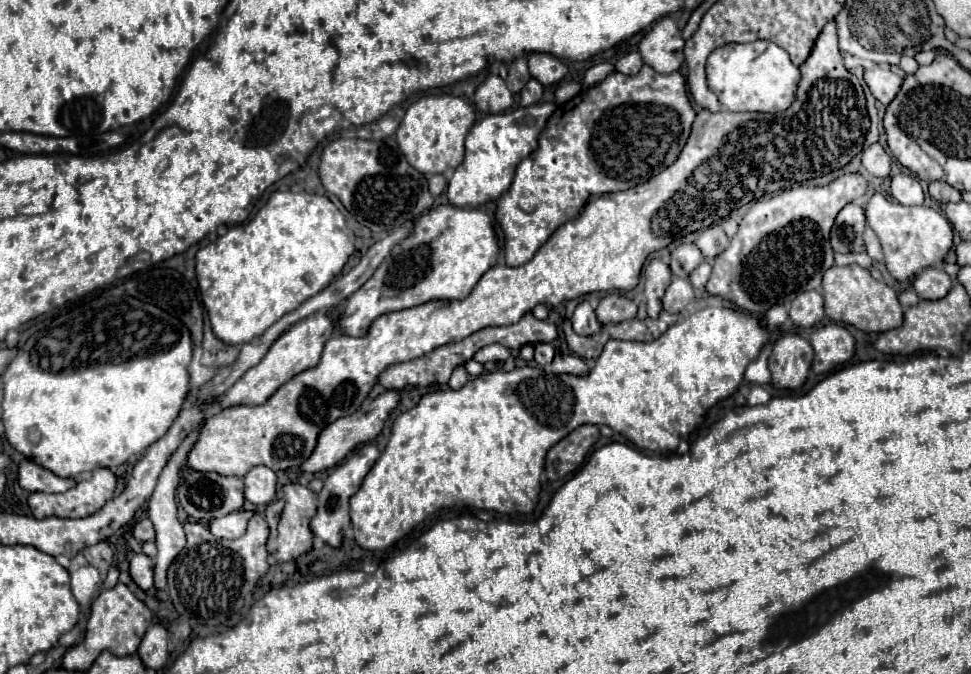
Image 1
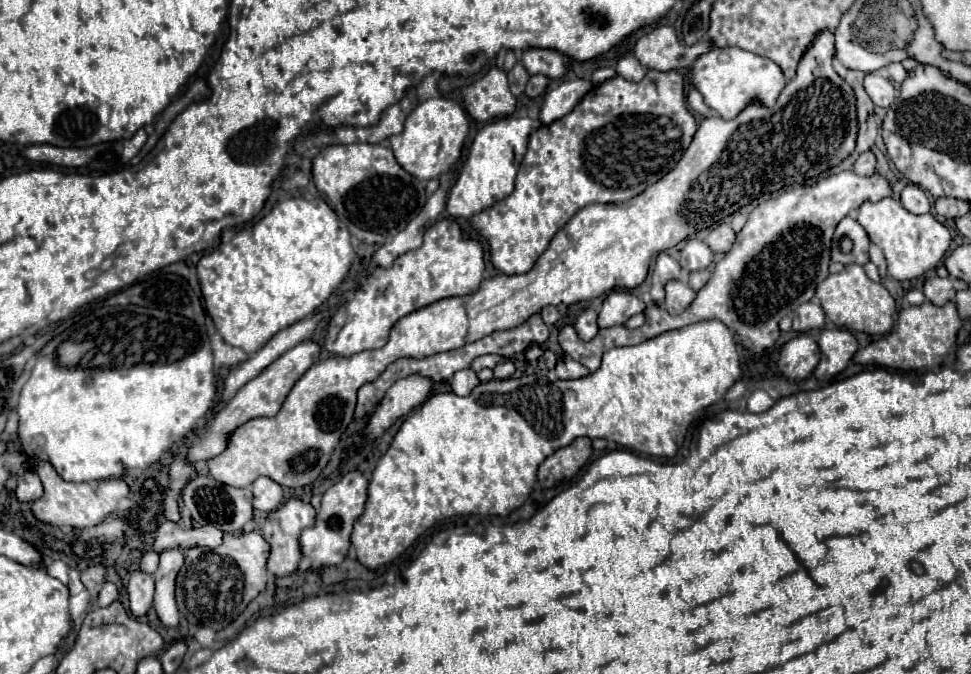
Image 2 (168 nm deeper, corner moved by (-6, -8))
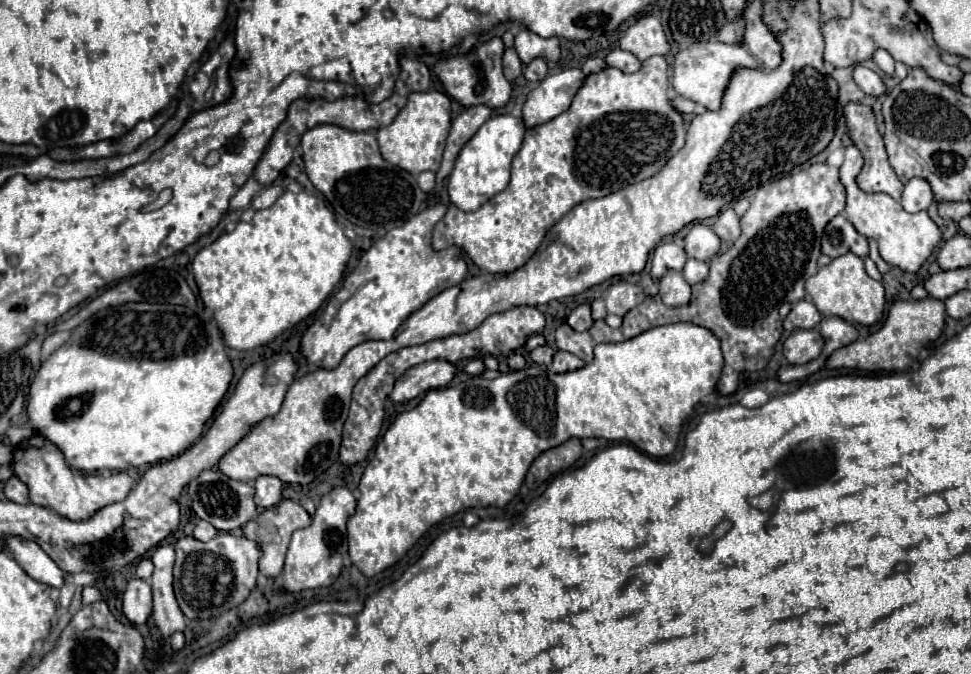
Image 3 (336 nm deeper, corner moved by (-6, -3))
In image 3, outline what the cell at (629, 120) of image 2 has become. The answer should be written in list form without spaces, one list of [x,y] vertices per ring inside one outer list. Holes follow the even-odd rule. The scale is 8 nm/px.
[[[649,57],[643,61],[641,69],[631,75],[615,67],[587,75],[565,113],[525,131],[523,145],[511,163],[511,181],[507,189],[491,197],[473,213],[449,205],[445,217],[433,227],[431,247],[439,251],[455,245],[487,273],[511,273],[523,267],[541,245],[545,233],[577,203],[605,197],[655,175],[685,145],[685,121],[681,113],[669,105],[669,85],[669,65],[665,57]]]

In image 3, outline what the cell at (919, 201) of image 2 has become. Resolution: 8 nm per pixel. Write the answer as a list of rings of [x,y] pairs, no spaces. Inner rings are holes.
[[[913,177],[905,185],[901,203],[903,203],[903,209],[909,213],[917,213],[917,211],[927,209],[933,203],[933,191],[931,191],[929,181],[925,181],[921,177]]]

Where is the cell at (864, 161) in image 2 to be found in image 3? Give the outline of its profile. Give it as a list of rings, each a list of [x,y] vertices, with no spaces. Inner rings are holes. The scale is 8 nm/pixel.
[[[847,145],[845,147],[845,161],[839,167],[839,179],[847,191],[847,203],[845,203],[845,215],[847,221],[865,237],[871,237],[879,243],[879,253],[881,257],[903,271],[915,273],[923,261],[931,255],[931,251],[939,245],[941,241],[941,231],[939,227],[931,221],[927,211],[919,213],[907,213],[899,201],[895,201],[885,193],[868,194],[861,191],[855,183],[855,177],[859,175],[863,167],[863,155],[857,147]]]

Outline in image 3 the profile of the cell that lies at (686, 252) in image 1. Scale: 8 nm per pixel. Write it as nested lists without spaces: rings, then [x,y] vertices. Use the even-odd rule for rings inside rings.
[[[695,223],[685,237],[685,251],[689,257],[699,261],[709,261],[721,247],[717,233],[703,223]]]

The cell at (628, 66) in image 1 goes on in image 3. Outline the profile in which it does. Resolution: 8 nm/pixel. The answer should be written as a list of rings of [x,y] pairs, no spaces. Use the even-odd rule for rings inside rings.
[[[613,49],[605,57],[605,61],[607,61],[609,67],[617,67],[617,69],[621,69],[625,73],[635,73],[641,67],[641,61],[633,53],[627,53],[627,51],[621,51],[621,49]]]

